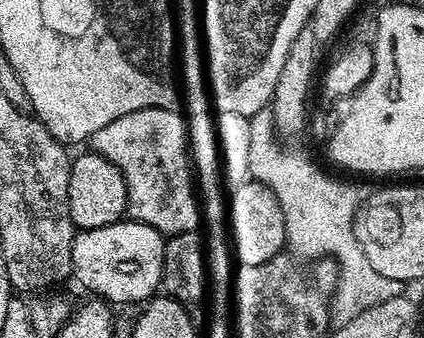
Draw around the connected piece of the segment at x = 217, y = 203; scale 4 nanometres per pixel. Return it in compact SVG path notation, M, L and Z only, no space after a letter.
M141 109L120 119L112 119L106 127L100 127L92 136L93 152L111 162L118 169L126 184L126 210L129 220L139 221L163 235L186 235L198 225L198 193L202 196L202 209L210 217L223 216L228 201L222 198L222 169L226 172L226 181L231 187L245 185L250 177L250 148L252 131L250 118L239 113L217 114L214 129L218 132L218 141L214 138L214 129L206 119L194 119L186 126L187 118L173 109Z

